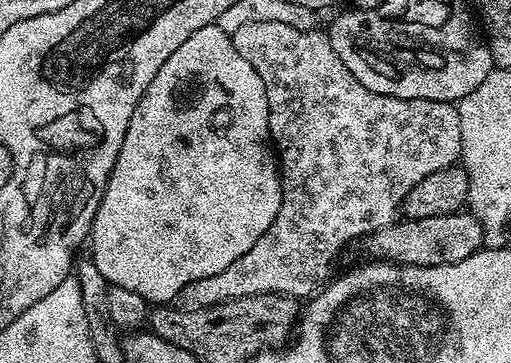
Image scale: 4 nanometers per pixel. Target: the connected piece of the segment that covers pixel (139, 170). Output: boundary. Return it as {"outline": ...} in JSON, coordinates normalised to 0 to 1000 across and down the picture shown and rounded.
{"outline":[[[421,61],[399,72],[399,83],[384,83],[376,105],[352,124],[341,146],[305,193],[305,215],[290,226],[290,248],[266,281],[266,303],[258,303],[258,336],[250,336],[250,358],[243,369],[243,402],[235,402],[235,424],[227,424],[227,457],[219,457],[219,479],[207,504],[204,534],[196,545],[196,567],[184,592],[184,620],[176,625],[172,653],[174,702],[180,708],[188,744],[207,760],[207,780],[215,788],[243,788],[243,799],[266,799],[303,840],[323,840],[327,832],[346,829],[348,813],[368,777],[397,771],[409,760],[431,755],[462,722],[462,711],[477,711],[501,667],[532,623],[540,590],[548,579],[552,554],[552,488],[548,455],[530,408],[528,339],[524,336],[524,259],[509,204],[462,138],[458,102],[448,88],[431,83]]]}

